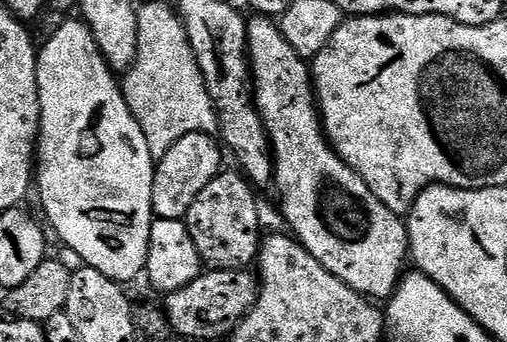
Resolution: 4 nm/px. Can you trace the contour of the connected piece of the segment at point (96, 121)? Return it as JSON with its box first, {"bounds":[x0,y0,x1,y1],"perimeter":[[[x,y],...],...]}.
{"bounds":[35,18,155,285],"perimeter":[[[74,18],[65,20],[49,36],[45,45],[40,45],[37,54],[37,89],[39,90],[39,102],[41,103],[41,130],[35,149],[35,188],[41,193],[43,216],[49,219],[51,227],[57,231],[57,236],[81,259],[82,265],[99,270],[99,274],[107,274],[107,278],[116,280],[118,284],[128,285],[128,280],[133,280],[137,275],[145,272],[145,263],[149,253],[149,239],[151,238],[151,226],[155,219],[151,206],[151,182],[155,161],[148,150],[147,138],[133,114],[125,95],[121,93],[118,77],[115,75],[109,63],[103,58],[95,38],[89,33],[89,28],[84,20]]]}

